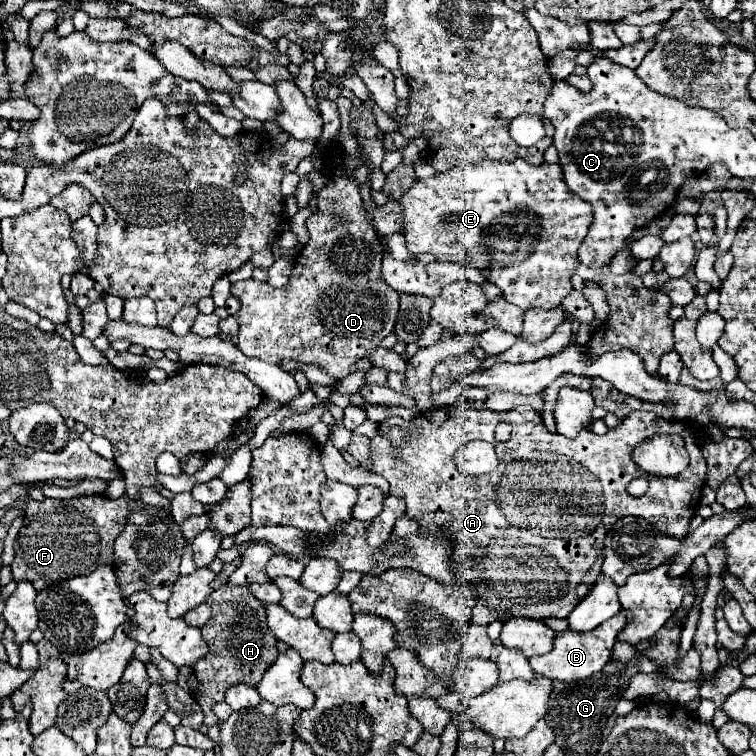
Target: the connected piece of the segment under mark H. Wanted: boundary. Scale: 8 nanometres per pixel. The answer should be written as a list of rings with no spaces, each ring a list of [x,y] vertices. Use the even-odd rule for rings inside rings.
[[[225,584],[209,594],[207,604],[211,606],[211,618],[201,628],[201,634],[209,646],[209,652],[203,660],[197,660],[193,664],[193,674],[199,682],[195,690],[195,700],[201,704],[205,712],[205,726],[211,728],[213,724],[217,724],[217,716],[211,712],[211,708],[213,704],[225,698],[225,690],[239,682],[257,686],[257,682],[271,666],[271,662],[275,662],[279,652],[277,640],[265,624],[265,606],[251,598],[247,586]]]

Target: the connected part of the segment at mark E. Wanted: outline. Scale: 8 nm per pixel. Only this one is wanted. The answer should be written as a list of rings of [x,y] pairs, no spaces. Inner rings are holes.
[[[481,160],[477,166],[453,168],[453,170],[435,174],[435,176],[431,176],[431,178],[427,178],[427,180],[415,180],[415,184],[411,186],[411,190],[407,190],[407,194],[403,194],[403,198],[399,200],[401,206],[403,206],[403,218],[405,218],[403,234],[405,234],[405,238],[407,238],[407,250],[409,250],[411,254],[415,254],[415,256],[417,256],[417,254],[423,254],[423,252],[429,252],[429,254],[433,254],[433,256],[435,256],[437,260],[441,260],[441,262],[459,262],[459,264],[471,262],[471,266],[483,270],[483,274],[487,274],[487,278],[491,278],[491,282],[497,284],[497,286],[503,290],[503,296],[505,296],[507,302],[519,306],[521,310],[527,310],[527,308],[553,310],[553,308],[557,308],[557,306],[563,302],[563,298],[573,290],[571,278],[575,276],[575,268],[577,268],[577,248],[579,248],[581,242],[585,240],[587,230],[589,230],[589,226],[591,226],[591,222],[593,222],[593,208],[591,208],[591,204],[585,202],[585,200],[581,200],[577,194],[573,194],[573,192],[567,188],[567,184],[565,184],[565,190],[567,190],[565,212],[561,214],[561,212],[557,212],[557,210],[553,210],[553,208],[547,208],[547,206],[553,206],[551,202],[557,202],[557,200],[553,200],[551,196],[547,198],[547,192],[545,192],[545,196],[541,196],[541,194],[539,194],[539,188],[541,188],[541,190],[559,190],[559,186],[563,186],[563,172],[559,172],[557,164],[547,164],[547,162],[545,162],[545,164],[541,164],[541,166],[531,166],[531,164],[523,162],[523,160],[515,160],[515,162]],[[519,212],[527,212],[527,214],[535,214],[535,216],[537,216],[537,226],[539,226],[539,230],[535,232],[535,246],[523,246],[523,248],[517,248],[517,246],[515,246],[515,248],[509,248],[509,238],[499,238],[499,236],[493,236],[493,232],[491,232],[491,228],[499,224],[499,216],[501,216],[501,214],[519,214]]]

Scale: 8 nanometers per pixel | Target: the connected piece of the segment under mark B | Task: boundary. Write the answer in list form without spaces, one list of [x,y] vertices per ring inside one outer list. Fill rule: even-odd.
[[[619,612],[619,614],[615,614],[615,618],[609,618],[607,622],[603,622],[601,626],[597,626],[595,630],[591,630],[587,634],[575,634],[573,630],[559,632],[557,638],[555,638],[555,646],[549,654],[535,656],[535,658],[529,660],[531,668],[533,668],[535,674],[551,678],[551,680],[583,680],[583,678],[589,678],[595,672],[603,670],[603,666],[611,658],[615,638],[625,628],[625,624],[627,624],[625,612]]]

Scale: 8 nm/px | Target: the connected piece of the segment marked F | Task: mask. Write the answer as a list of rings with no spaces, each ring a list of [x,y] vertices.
[[[103,494],[27,502],[23,526],[15,538],[15,560],[11,564],[15,582],[29,580],[35,590],[41,592],[51,582],[63,582],[73,576],[91,574],[91,570],[103,564],[111,566],[113,542],[125,528],[129,506],[131,498],[127,496],[111,500]]]

